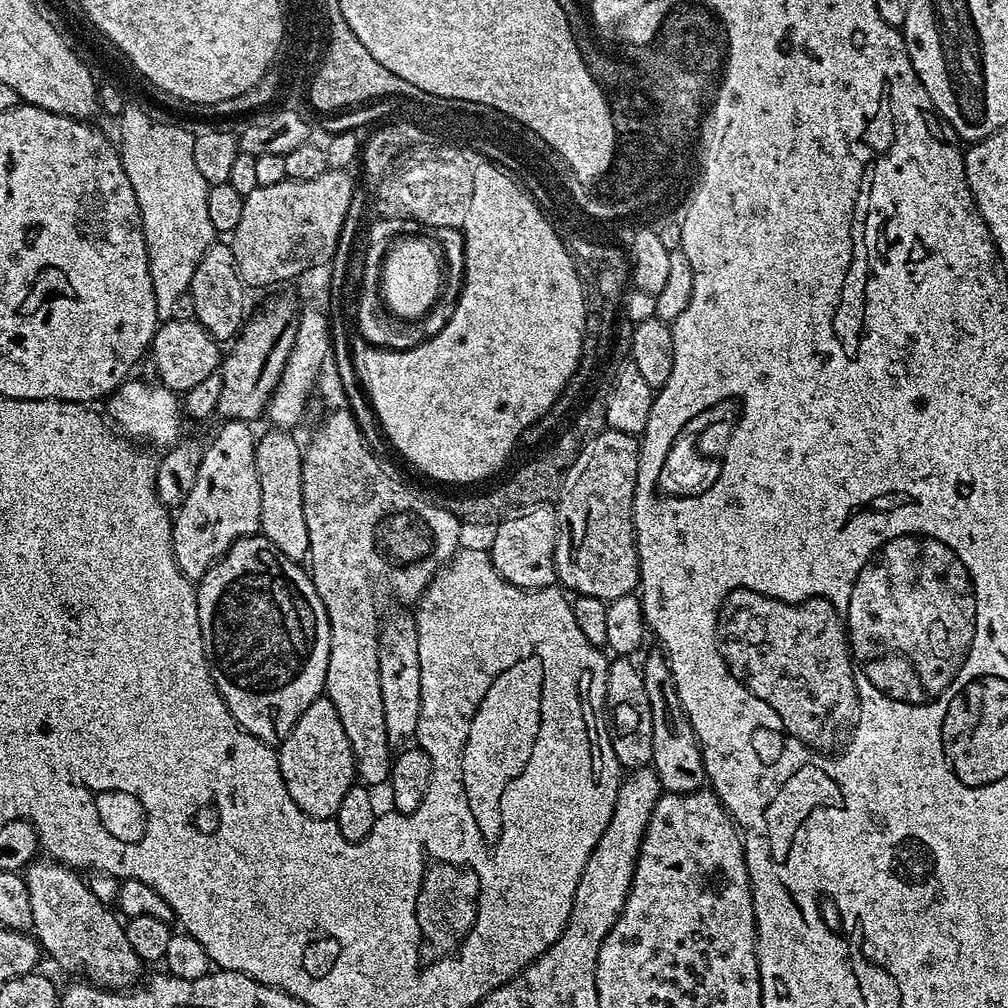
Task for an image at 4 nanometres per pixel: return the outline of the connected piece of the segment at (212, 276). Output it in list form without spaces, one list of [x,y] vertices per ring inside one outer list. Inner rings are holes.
[[[214,242],[198,262],[189,292],[194,299],[196,320],[217,342],[231,341],[246,320],[246,286],[237,274],[231,245]],[[225,340],[225,341],[224,341]]]

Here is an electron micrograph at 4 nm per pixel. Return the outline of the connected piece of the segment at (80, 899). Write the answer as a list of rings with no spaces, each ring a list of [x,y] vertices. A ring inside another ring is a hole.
[[[36,858],[28,864],[23,877],[30,890],[30,910],[34,914],[31,931],[47,959],[49,956],[62,971],[77,972],[80,975],[77,977],[97,986],[124,990],[139,981],[136,979],[142,961],[126,939],[121,917],[94,898],[87,879],[77,869]]]

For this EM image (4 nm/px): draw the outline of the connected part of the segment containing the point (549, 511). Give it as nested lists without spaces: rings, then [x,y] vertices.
[[[535,504],[527,512],[495,525],[490,555],[494,570],[506,582],[519,588],[550,588],[557,583],[554,546],[556,545],[556,510],[552,504]]]

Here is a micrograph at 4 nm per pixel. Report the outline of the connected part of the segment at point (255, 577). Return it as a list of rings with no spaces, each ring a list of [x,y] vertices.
[[[257,534],[255,536],[243,536],[240,540],[235,540],[234,543],[226,550],[226,554],[221,556],[215,564],[210,566],[210,570],[206,570],[206,574],[195,585],[196,601],[198,602],[198,622],[200,623],[200,629],[202,630],[202,638],[204,639],[204,649],[208,655],[208,665],[212,671],[212,677],[216,683],[216,689],[222,694],[222,698],[226,702],[226,706],[230,710],[230,714],[240,723],[240,727],[244,731],[249,732],[254,738],[258,738],[264,744],[271,744],[273,746],[279,746],[284,743],[284,739],[290,734],[290,730],[298,722],[298,718],[306,710],[306,706],[310,706],[310,702],[314,702],[324,692],[324,683],[326,682],[326,666],[330,662],[330,622],[328,621],[328,615],[324,609],[324,603],[322,598],[318,598],[318,590],[314,586],[311,575],[307,571],[304,572],[300,569],[301,565],[297,561],[281,556],[280,551],[274,546],[274,542],[267,540],[263,534]]]

